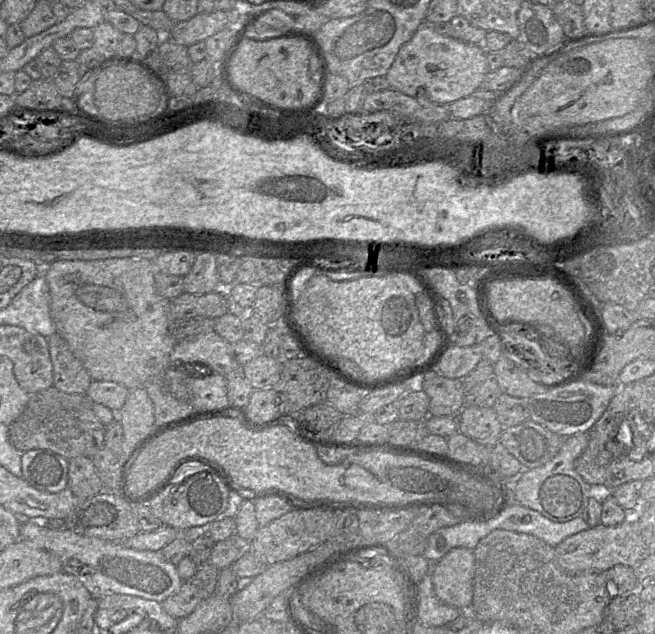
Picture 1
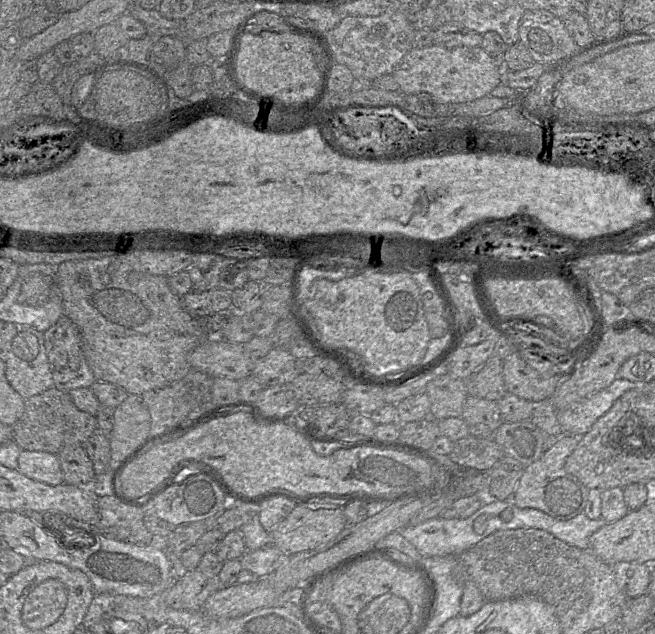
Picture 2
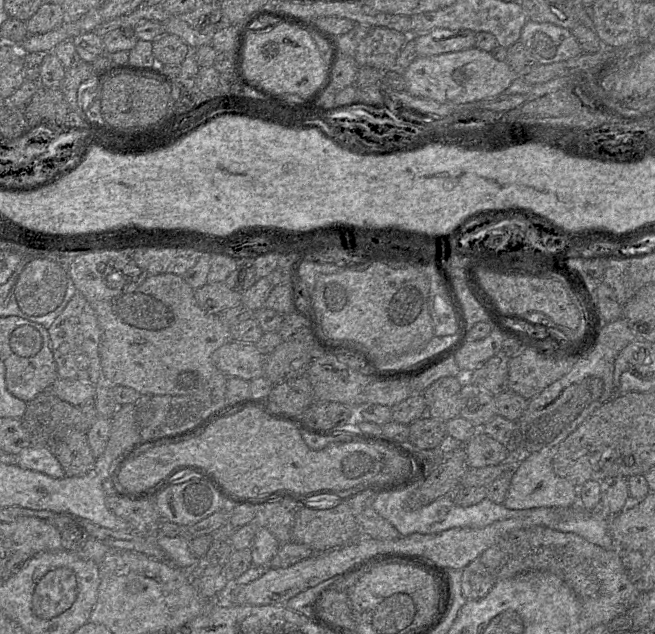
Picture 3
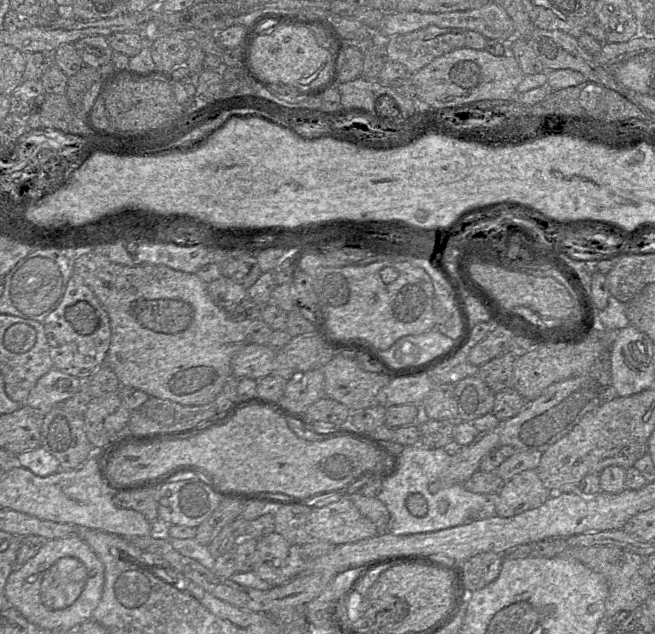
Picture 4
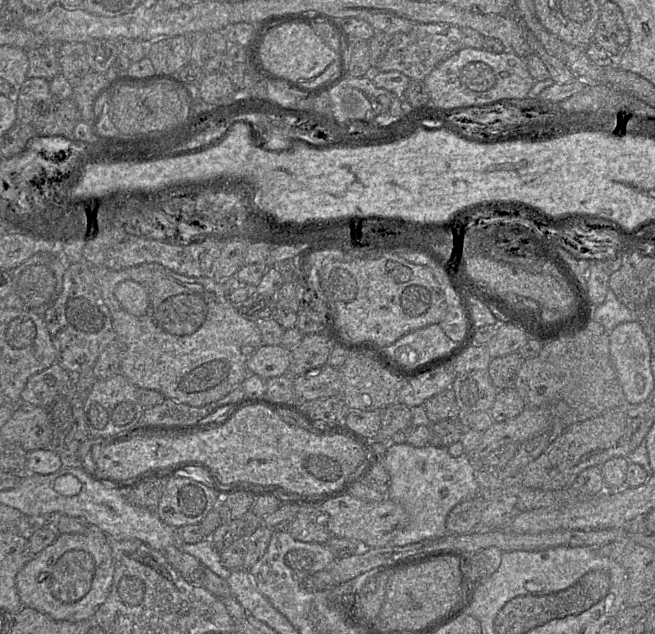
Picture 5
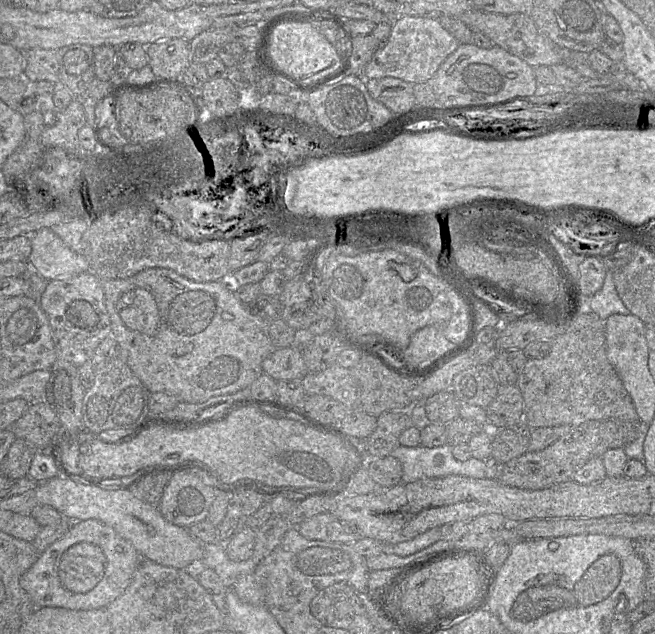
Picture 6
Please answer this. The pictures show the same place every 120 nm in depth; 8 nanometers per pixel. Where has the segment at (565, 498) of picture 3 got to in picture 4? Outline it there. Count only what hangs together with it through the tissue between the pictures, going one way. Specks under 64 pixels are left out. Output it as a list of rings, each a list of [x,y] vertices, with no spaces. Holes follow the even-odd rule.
[[[536,469],[525,470],[505,481],[499,491],[495,514],[512,517],[542,505],[551,497]]]

